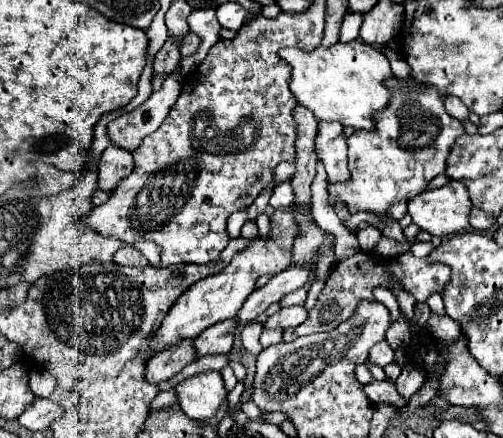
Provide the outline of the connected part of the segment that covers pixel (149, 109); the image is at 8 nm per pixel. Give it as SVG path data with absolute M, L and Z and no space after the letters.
M164 80L162 88L154 92L142 106L128 114L114 118L108 124L110 140L122 150L134 152L146 136L150 136L164 122L172 104L178 100L180 80Z

